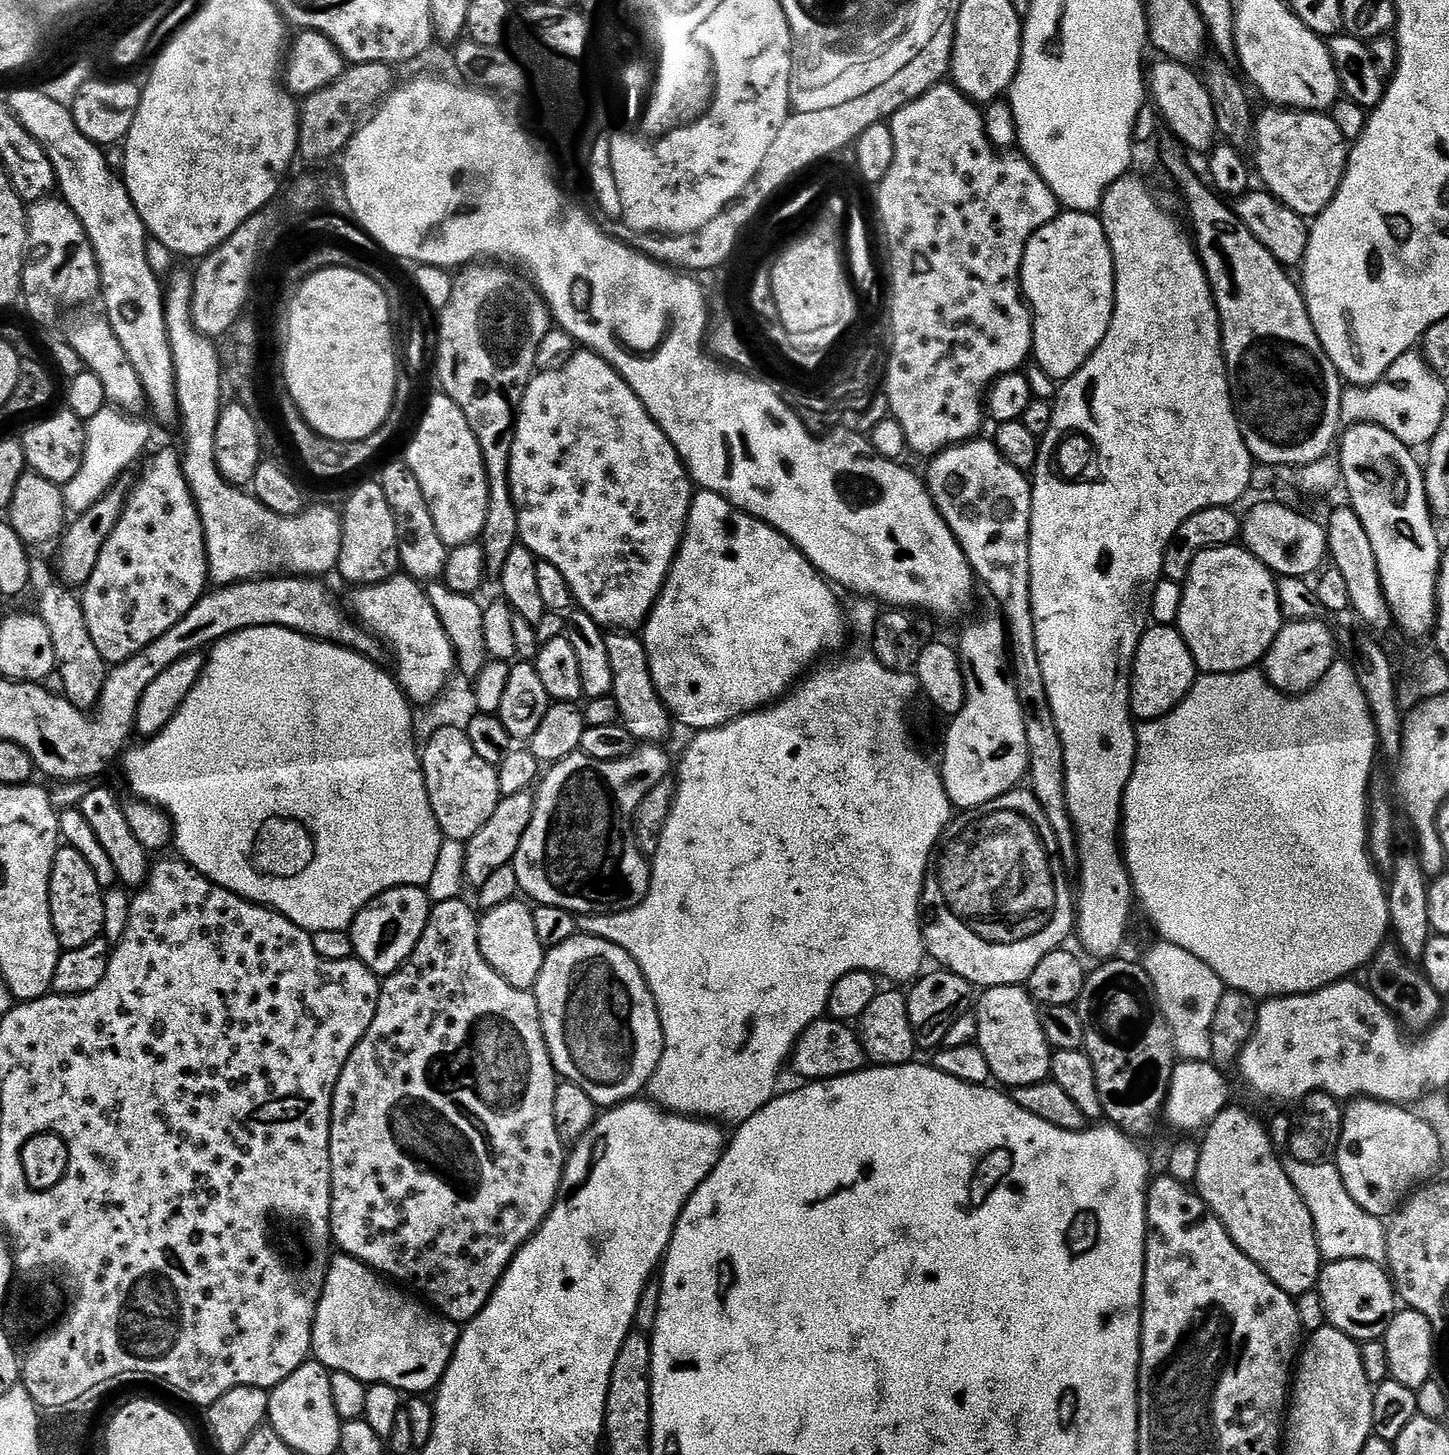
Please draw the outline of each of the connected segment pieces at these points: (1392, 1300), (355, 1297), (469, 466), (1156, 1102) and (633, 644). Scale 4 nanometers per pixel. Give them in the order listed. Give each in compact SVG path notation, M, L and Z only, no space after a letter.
M1333 1260L1320 1270L1318 1291L1327 1323L1357 1342L1383 1337L1398 1308L1392 1277L1381 1265L1369 1260Z
M336 1254L326 1264L324 1282L318 1292L316 1314L312 1317L311 1355L332 1372L345 1372L364 1381L368 1386L388 1384L404 1394L431 1393L439 1385L444 1371L452 1361L461 1329L457 1321L447 1320L446 1317L429 1310L423 1303L415 1304L410 1297L399 1292L399 1287L396 1289L391 1286L396 1287L362 1261L353 1256Z
M437 394L428 400L428 409L408 444L406 463L414 470L414 478L426 494L426 506L434 517L438 538L449 550L479 541L486 526L488 509L488 479L482 462L482 450L466 414L449 396Z
M1109 958L1087 973L1084 989L1074 1007L1080 1015L1084 1031L1083 1051L1088 1053L1094 1066L1096 1079L1096 1104L1104 1111L1109 1125L1133 1138L1141 1138L1148 1132L1156 1111L1163 1109L1168 1095L1168 1084L1172 1080L1172 1070L1177 1063L1176 1048L1172 1044L1172 1031L1160 1009L1156 1007L1156 998L1152 994L1152 983L1143 963L1132 960Z
M612 630L605 635L606 654L610 654L610 666L614 674L611 697L617 702L619 723L632 735L633 741L659 745L668 736L668 727L674 721L668 707L660 701L660 695L652 685L648 673L648 655L644 641L628 630Z

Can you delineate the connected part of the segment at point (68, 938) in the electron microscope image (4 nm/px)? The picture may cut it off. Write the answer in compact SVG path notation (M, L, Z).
M67 846L56 849L56 857L52 863L52 873L48 883L48 905L54 922L56 937L61 949L67 950L86 946L90 942L101 939L104 935L104 892L98 878L94 878L94 870L90 870L90 862L78 854L78 850Z

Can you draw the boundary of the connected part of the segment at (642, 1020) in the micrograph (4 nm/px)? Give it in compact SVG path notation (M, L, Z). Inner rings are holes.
M574 935L566 942L562 942L562 946L547 949L544 965L536 979L534 995L540 1011L540 1027L544 1030L544 1041L547 1042L548 1052L552 1056L552 1065L567 1083L576 1084L592 1099L593 1104L604 1110L623 1104L626 1100L639 1097L647 1089L648 1080L655 1074L658 1062L664 1053L664 1035L652 992L648 989L648 984L645 982L639 966L634 962L634 958L630 958L630 954L626 954L626 950L622 950L616 944L606 942L597 936Z

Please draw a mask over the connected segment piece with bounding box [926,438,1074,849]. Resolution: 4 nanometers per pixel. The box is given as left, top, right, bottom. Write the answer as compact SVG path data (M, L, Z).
M973 438L965 440L962 444L953 444L951 448L945 448L927 461L928 493L932 495L936 509L940 511L954 538L959 542L960 549L966 554L975 579L979 583L981 580L988 587L989 594L996 599L995 607L999 615L1004 618L1010 645L1010 670L1014 675L1016 693L1022 702L1026 722L1028 776L1030 781L1032 780L1030 791L1036 795L1036 801L1044 810L1047 827L1049 829L1052 827L1056 831L1062 847L1071 849L1074 844L1074 825L1068 817L1068 807L1064 802L1064 751L1060 735L1054 726L1054 714L1050 710L1050 698L1046 694L1046 682L1042 682L1042 666L1038 663L1038 642L1034 634L1034 614L1030 598L1028 535L1032 509L1032 482L1021 469L1015 468L1013 464L1006 462L1006 458L1002 458L1002 454L991 439L980 439Z

